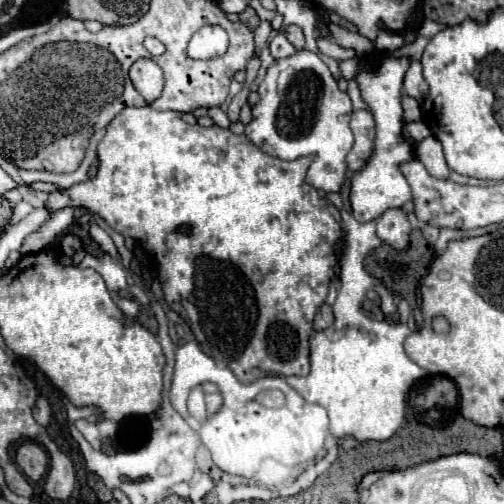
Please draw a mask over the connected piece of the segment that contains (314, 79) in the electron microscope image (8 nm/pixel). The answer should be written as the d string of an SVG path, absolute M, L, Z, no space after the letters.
M298 50L290 58L276 60L268 68L258 94L260 102L252 108L252 122L246 126L246 136L258 148L282 160L312 156L314 160L306 174L308 184L322 192L338 192L346 178L346 154L354 144L354 136L348 126L352 102L348 94L338 88L320 56L310 50Z

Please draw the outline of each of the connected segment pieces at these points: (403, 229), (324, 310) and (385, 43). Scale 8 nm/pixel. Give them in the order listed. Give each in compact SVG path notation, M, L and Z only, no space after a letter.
M390 208L386 210L378 220L378 236L382 242L390 244L396 250L404 250L408 246L408 236L410 236L410 222L406 214L400 208Z
M322 304L316 312L316 318L314 318L314 330L324 330L332 324L334 316L332 316L332 308L328 304Z
M382 30L374 40L374 46L378 50L396 50L396 48L402 48L402 44L404 44L404 38L398 32L388 32L388 30Z

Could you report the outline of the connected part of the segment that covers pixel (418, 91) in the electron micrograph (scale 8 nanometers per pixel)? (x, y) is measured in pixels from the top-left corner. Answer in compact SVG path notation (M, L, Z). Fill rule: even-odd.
M414 60L406 72L406 78L404 78L404 92L416 100L424 100L430 92L424 76L422 76L422 66L418 60Z

